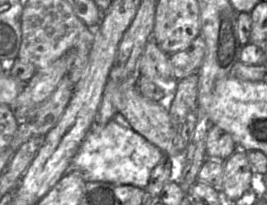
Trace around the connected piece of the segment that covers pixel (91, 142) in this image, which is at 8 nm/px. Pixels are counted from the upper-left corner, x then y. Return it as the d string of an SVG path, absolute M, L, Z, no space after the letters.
M111 120L103 126L93 125L73 157L72 166L86 182L109 182L118 185L133 185L145 189L151 171L160 162L163 152L135 132Z

